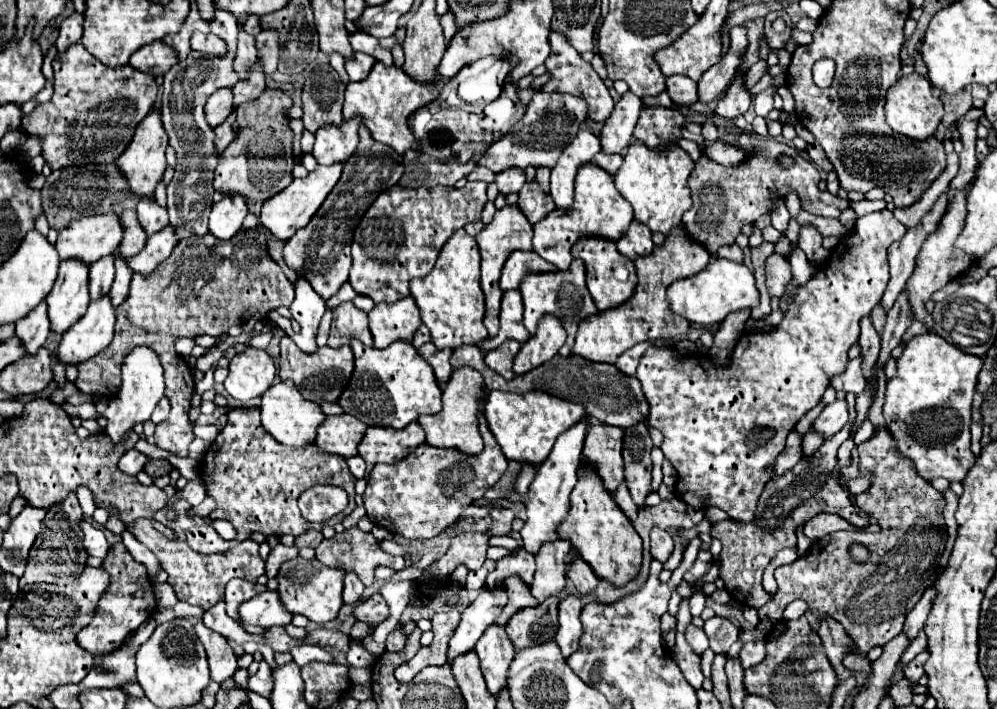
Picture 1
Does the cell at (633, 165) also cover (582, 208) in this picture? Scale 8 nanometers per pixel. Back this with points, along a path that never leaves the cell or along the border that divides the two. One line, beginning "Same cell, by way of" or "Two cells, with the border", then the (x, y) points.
Two cells, with the border (613, 177), (618, 192), (633, 208), (634, 220)

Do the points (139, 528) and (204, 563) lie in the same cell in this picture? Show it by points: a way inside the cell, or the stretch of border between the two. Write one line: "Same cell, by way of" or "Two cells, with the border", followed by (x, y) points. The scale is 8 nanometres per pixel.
Same cell, by way of (176, 547), (186, 549), (203, 563)

